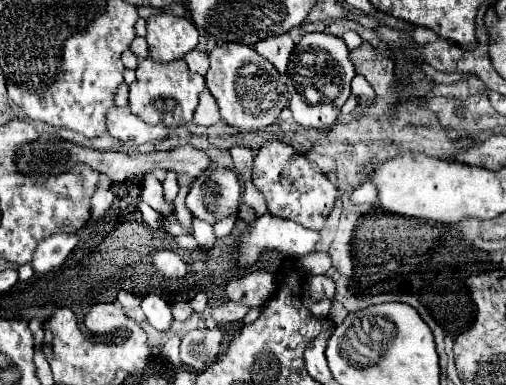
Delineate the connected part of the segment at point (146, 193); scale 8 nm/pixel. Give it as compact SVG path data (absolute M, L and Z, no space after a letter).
M145 175L145 185L143 185L143 193L141 193L143 201L149 203L157 213L161 213L165 219L175 215L175 205L169 203L163 195L163 187L161 183L153 177L153 175Z

